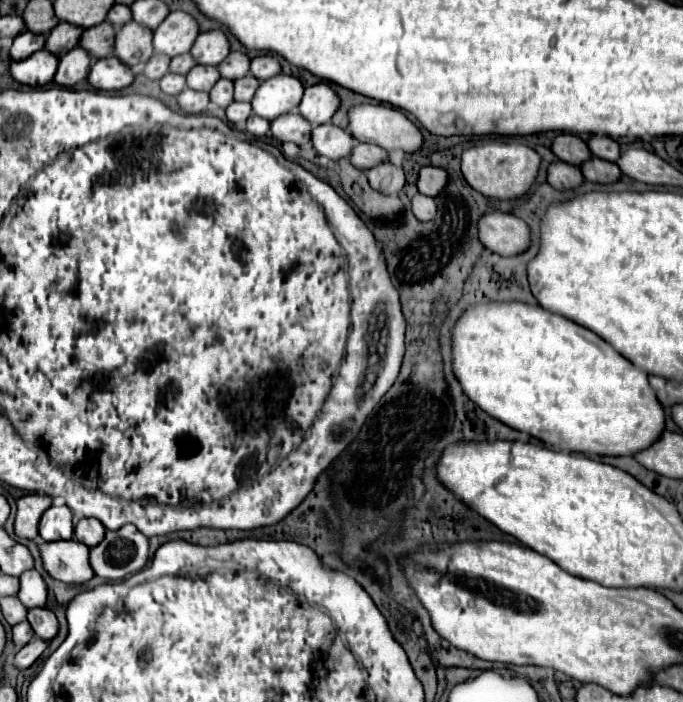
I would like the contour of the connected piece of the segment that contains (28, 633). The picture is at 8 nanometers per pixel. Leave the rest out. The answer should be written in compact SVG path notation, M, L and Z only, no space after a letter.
M22 621L20 625L14 625L12 635L14 635L14 645L16 647L24 647L28 641L34 639L34 631L32 631L28 621Z

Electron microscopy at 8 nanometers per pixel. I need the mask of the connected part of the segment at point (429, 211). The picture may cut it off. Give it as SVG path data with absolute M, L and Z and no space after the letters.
M414 195L412 197L412 213L420 221L430 221L436 215L436 203L432 197L426 195Z

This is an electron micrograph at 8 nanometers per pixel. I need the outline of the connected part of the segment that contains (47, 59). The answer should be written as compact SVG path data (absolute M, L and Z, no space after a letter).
M40 49L32 53L28 59L12 61L10 63L10 75L24 85L46 85L52 81L54 73L58 69L58 57Z

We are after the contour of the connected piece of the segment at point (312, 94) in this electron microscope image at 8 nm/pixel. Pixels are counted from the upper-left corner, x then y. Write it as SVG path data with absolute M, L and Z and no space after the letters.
M318 83L318 85L306 87L298 111L304 119L308 119L312 127L316 127L316 125L328 123L334 111L338 109L338 105L340 105L338 95L326 83Z

